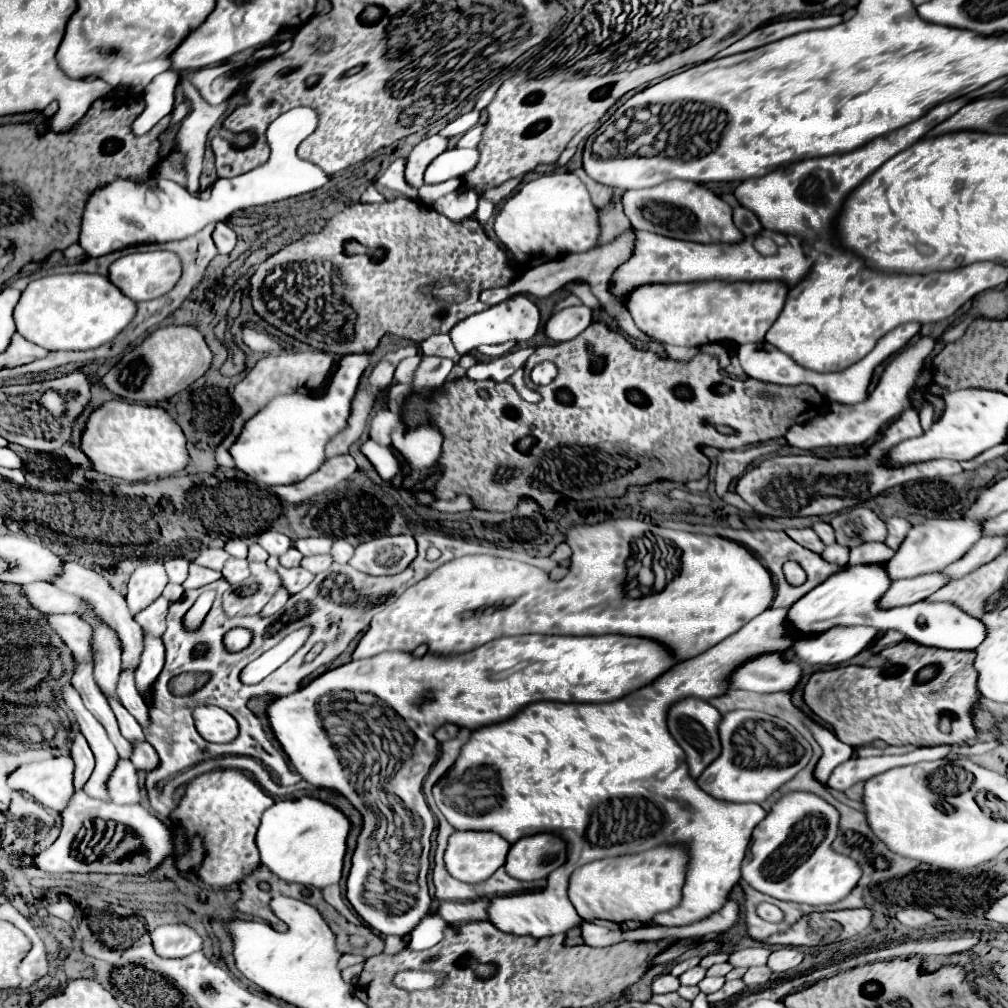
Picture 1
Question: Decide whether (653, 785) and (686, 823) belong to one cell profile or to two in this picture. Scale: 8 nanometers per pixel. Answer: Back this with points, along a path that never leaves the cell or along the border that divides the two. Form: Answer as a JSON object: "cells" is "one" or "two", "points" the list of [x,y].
{"cells":"one","points":[[676,813]]}

